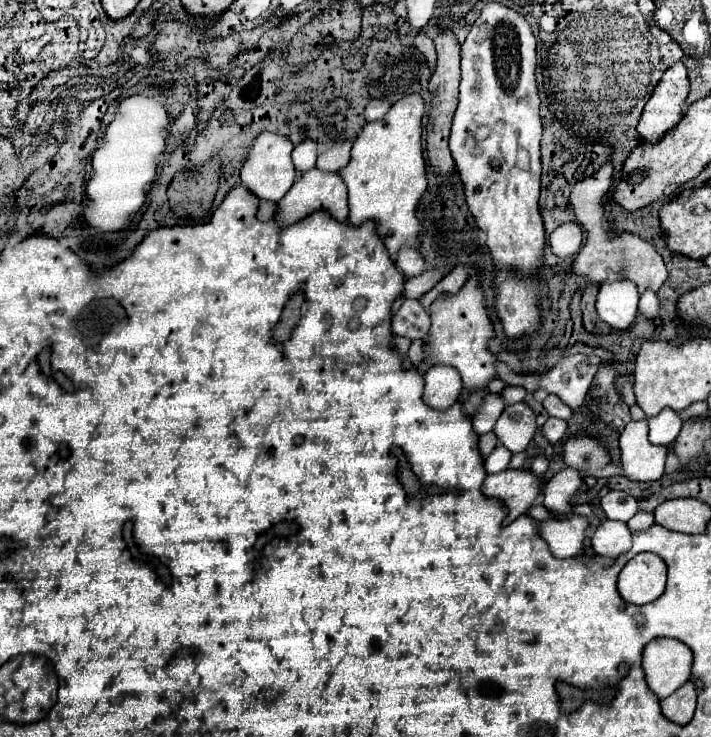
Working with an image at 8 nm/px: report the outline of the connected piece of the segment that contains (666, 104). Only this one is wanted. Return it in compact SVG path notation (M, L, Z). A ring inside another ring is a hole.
M683 62L673 64L659 84L655 86L653 96L643 108L637 132L645 142L659 142L681 118L683 104L689 94L689 78Z

